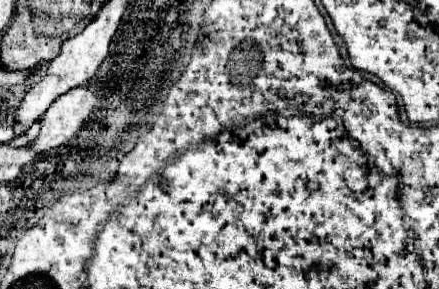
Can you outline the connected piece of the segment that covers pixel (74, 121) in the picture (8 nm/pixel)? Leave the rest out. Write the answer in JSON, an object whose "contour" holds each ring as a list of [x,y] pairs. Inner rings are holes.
{"contour":[[[88,88],[68,90],[50,104],[50,110],[40,118],[40,134],[30,142],[30,150],[48,152],[56,146],[65,146],[84,126],[88,116],[102,106],[102,96],[96,96]]]}

